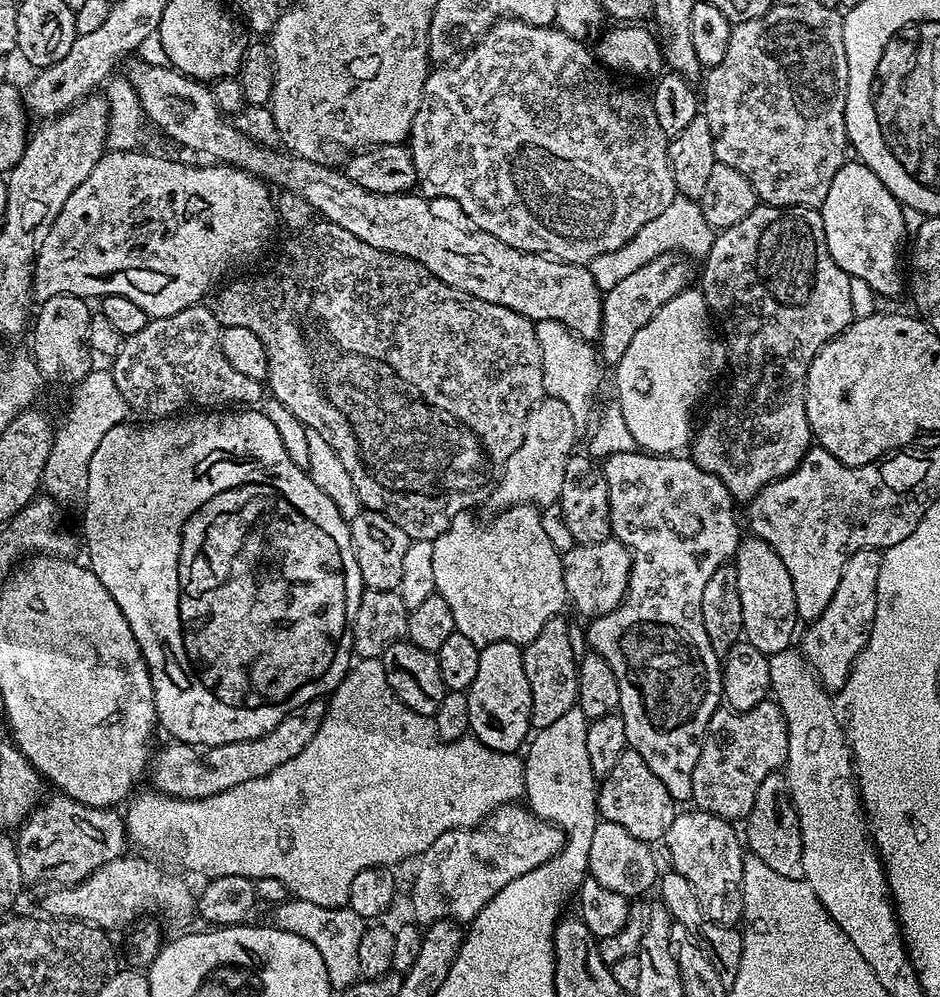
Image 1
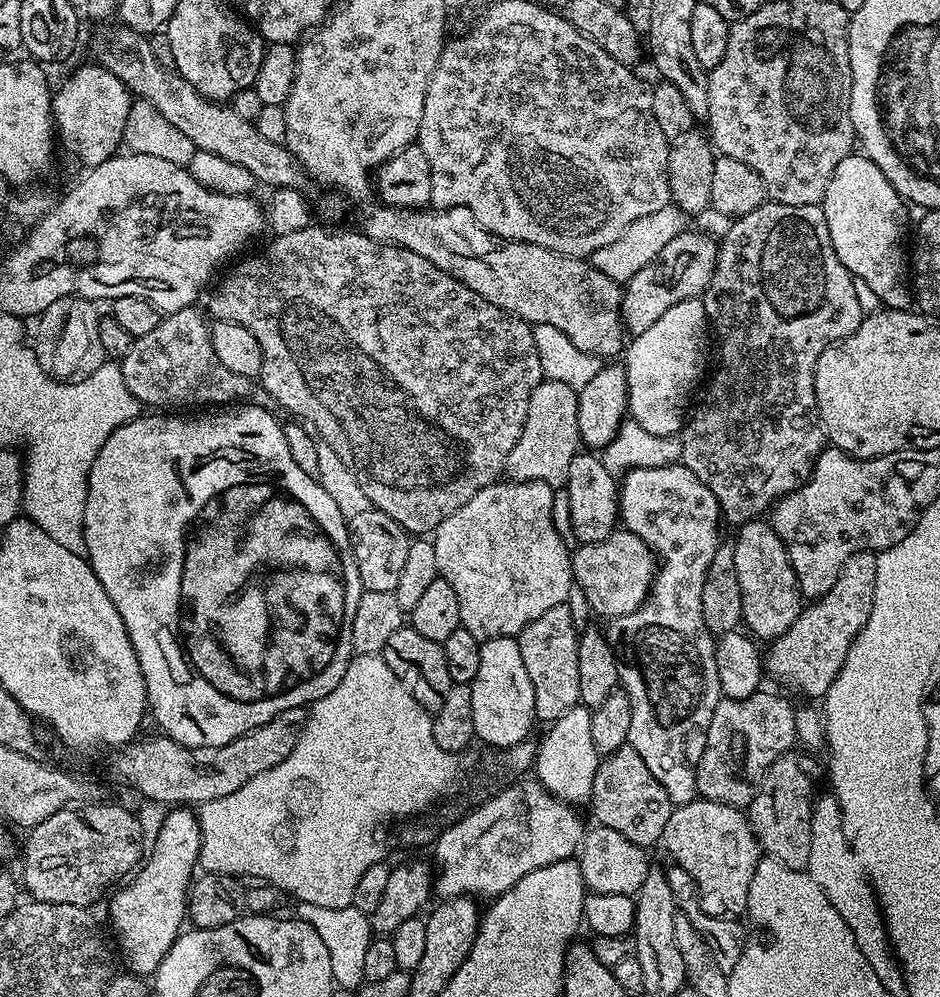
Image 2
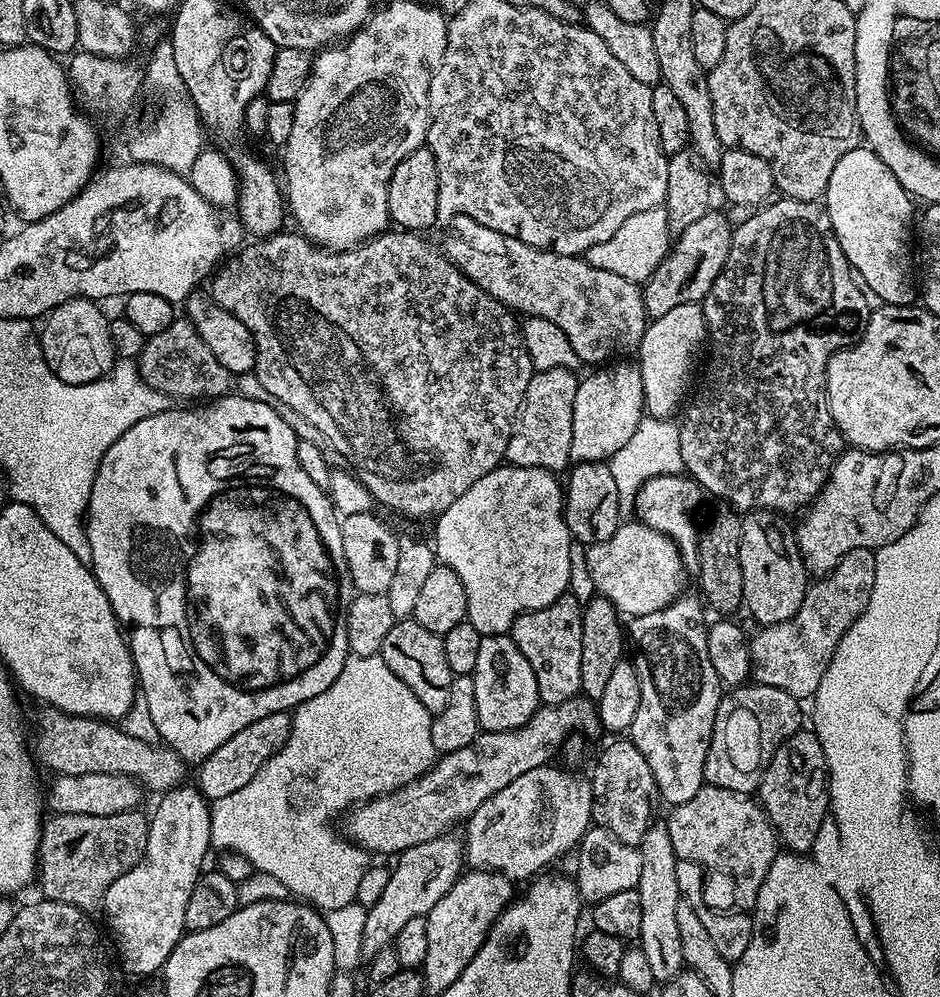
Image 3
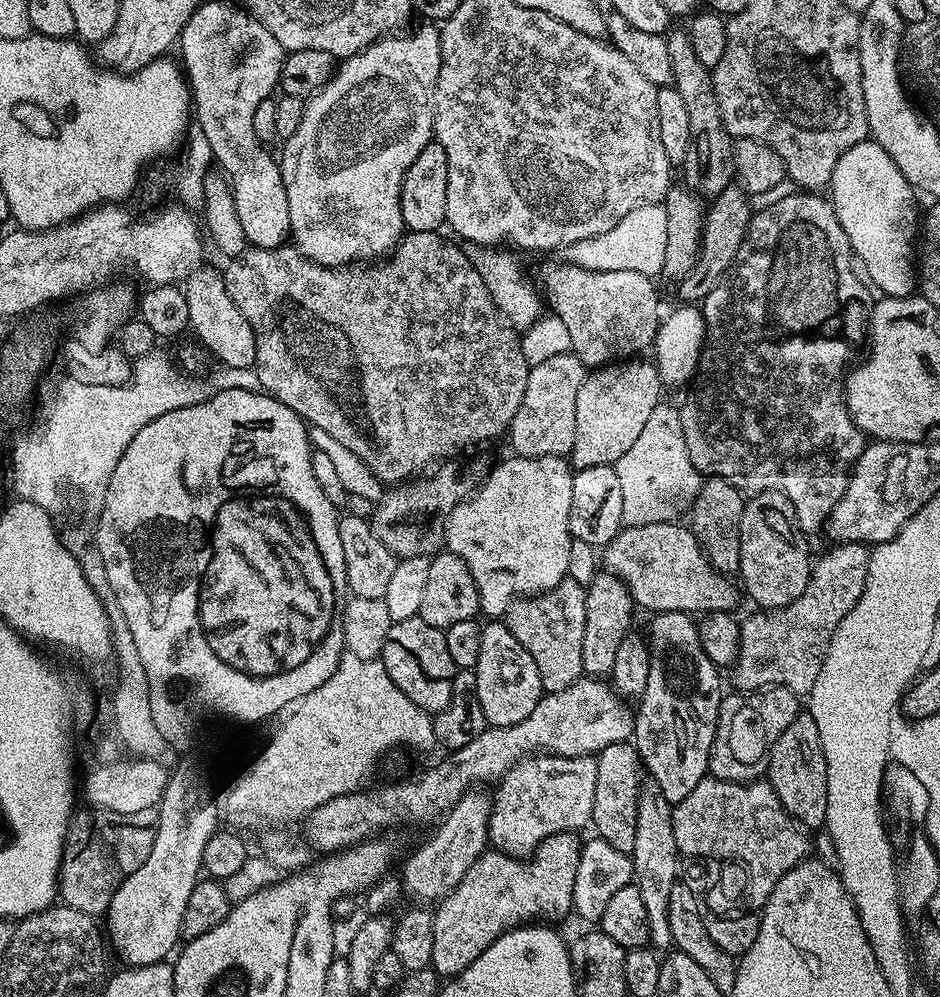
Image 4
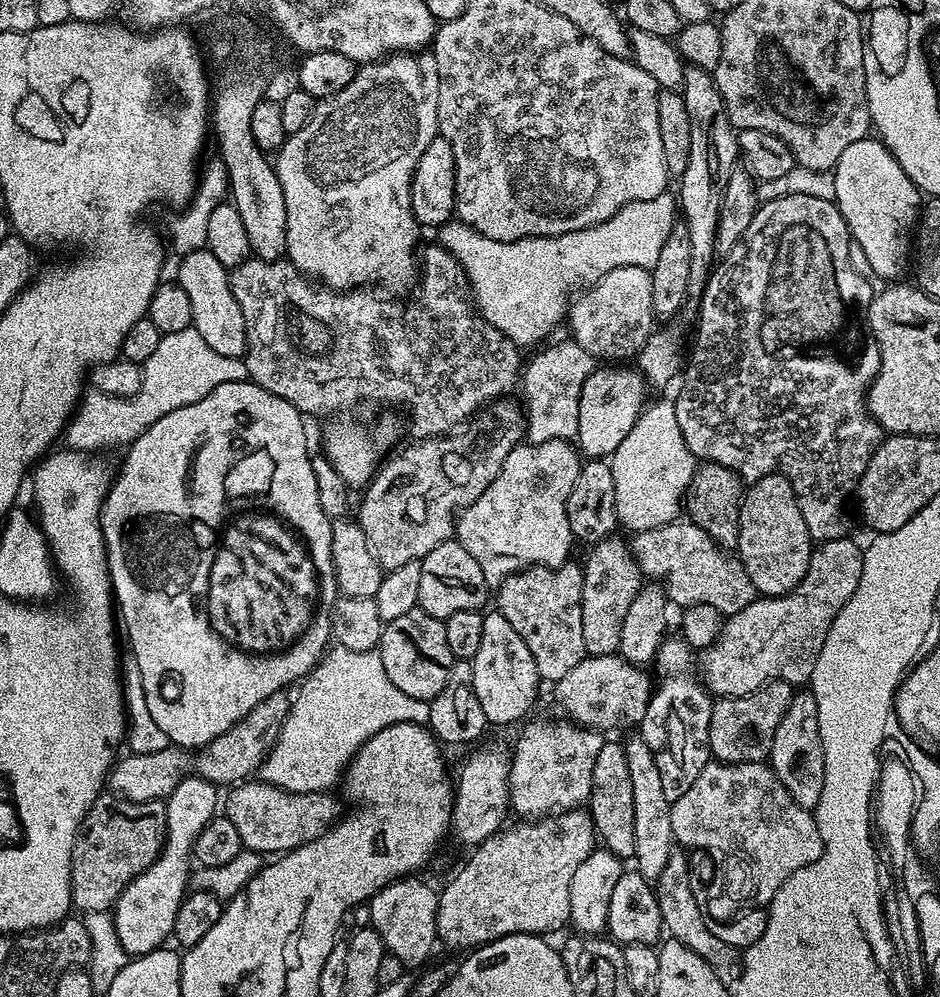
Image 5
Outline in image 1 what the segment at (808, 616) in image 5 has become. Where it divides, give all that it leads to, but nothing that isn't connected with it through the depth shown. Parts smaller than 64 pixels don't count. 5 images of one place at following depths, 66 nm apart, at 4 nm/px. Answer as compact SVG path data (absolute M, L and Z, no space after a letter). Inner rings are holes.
M874 548L858 550L858 554L850 557L844 567L842 578L838 582L838 590L834 590L834 598L830 598L830 606L826 606L823 614L805 627L808 629L805 630L800 644L798 640L799 651L829 693L836 694L843 689L844 683L850 678L856 659L860 657L860 651L864 649L868 641L868 635L872 629L874 614L876 613L876 591L878 590L880 558L881 553Z

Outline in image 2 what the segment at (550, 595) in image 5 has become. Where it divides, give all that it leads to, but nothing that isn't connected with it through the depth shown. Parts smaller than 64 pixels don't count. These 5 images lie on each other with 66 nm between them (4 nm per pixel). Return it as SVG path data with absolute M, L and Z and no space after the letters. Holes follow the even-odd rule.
M563 603L546 610L546 614L534 618L534 622L525 626L518 637L522 650L522 662L526 662L530 682L534 682L534 706L536 707L536 719L540 722L551 722L562 718L562 714L566 714L566 710L580 704L578 694L578 642L580 637L578 628L575 628L576 620L572 617L572 612L568 607L567 603Z

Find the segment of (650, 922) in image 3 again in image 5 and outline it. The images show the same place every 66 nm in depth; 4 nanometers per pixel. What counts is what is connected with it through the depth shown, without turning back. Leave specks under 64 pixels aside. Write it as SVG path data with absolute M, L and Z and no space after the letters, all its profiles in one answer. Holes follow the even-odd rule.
M633 734L629 740L623 741L623 745L626 764L630 769L630 786L634 789L634 868L649 882L655 882L674 850L670 826L672 805L664 793L662 777L658 775L658 762L654 762L654 754L650 746L646 746L643 736Z

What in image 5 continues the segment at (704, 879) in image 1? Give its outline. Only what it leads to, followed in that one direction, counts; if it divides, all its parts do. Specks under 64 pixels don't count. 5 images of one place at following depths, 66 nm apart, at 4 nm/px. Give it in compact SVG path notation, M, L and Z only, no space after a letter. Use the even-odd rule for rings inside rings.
M709 762L702 774L694 778L694 786L671 805L670 826L677 845L708 850L712 844L720 844L720 848L744 848L744 852L756 856L756 864L760 864L760 901L765 906L772 903L778 886L794 870L824 859L815 815L790 798L786 786L778 782L767 763Z

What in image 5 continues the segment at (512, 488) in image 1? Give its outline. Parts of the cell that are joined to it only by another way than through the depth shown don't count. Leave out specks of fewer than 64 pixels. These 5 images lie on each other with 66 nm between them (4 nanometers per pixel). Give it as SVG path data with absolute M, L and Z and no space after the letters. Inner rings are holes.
M565 338L557 344L549 343L541 347L540 352L532 361L525 363L522 368L522 388L524 384L523 407L526 409L526 440L530 444L541 444L551 440L571 441L578 430L579 394L582 393L583 383L594 369L594 358L582 346L578 346L575 340Z

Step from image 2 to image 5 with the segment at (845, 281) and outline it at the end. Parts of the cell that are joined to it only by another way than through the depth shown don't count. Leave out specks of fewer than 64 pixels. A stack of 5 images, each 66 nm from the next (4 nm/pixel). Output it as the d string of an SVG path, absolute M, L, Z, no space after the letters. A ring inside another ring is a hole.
M792 192L789 196L776 196L765 204L763 201L757 207L750 226L746 226L746 234L742 234L734 250L723 253L722 259L713 267L712 274L708 277L704 293L698 297L700 321L696 324L696 341L692 348L690 344L690 355L679 381L680 393L675 393L674 396L678 427L681 428L682 438L686 438L686 446L692 451L693 457L700 462L726 466L745 482L760 480L772 472L785 476L792 484L798 510L802 510L802 518L806 518L806 530L816 542L837 540L851 533L852 520L844 507L859 489L862 474L882 439L882 429L868 413L866 399L872 379L880 369L880 348L868 326L868 307L872 305L874 288L868 285L869 277L852 265L852 252L854 256L848 227L840 209L831 199L823 200L808 192Z

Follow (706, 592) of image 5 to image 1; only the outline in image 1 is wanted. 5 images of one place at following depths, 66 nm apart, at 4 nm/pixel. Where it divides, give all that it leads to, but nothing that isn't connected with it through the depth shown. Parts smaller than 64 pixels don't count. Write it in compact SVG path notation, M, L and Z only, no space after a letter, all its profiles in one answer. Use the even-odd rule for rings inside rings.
M611 539L593 544L576 544L562 556L562 578L568 604L576 607L587 618L604 616L624 603L628 592L628 579L632 573L632 553L621 540Z

